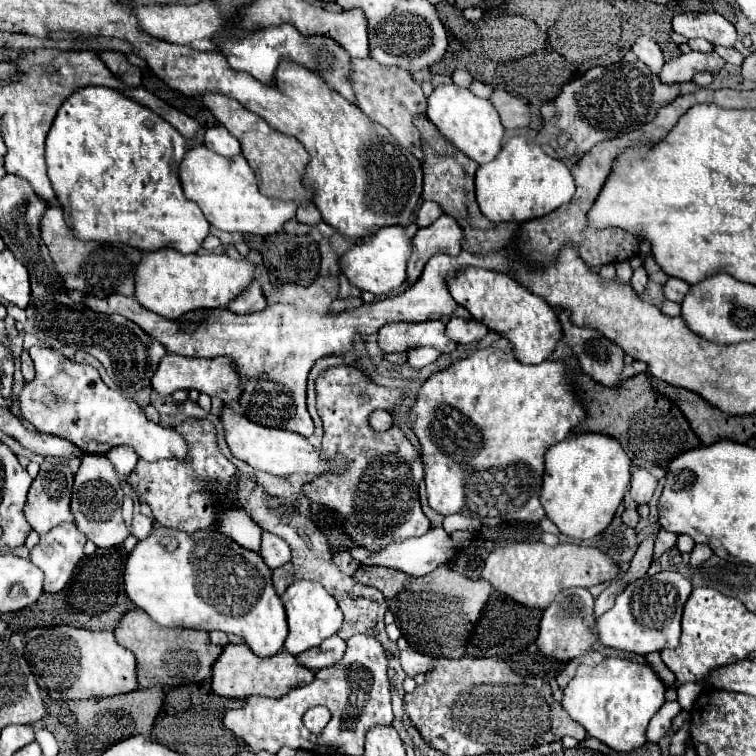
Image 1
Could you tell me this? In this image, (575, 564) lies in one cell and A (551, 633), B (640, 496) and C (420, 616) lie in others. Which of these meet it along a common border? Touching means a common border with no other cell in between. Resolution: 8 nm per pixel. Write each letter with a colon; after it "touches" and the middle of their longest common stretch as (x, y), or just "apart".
A: touches (565, 589)
B: apart
C: touches (487, 581)

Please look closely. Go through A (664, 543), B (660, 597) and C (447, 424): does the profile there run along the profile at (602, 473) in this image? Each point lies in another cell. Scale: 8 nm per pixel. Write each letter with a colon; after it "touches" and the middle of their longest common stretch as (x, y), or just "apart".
A: apart
B: apart
C: touches (543, 473)

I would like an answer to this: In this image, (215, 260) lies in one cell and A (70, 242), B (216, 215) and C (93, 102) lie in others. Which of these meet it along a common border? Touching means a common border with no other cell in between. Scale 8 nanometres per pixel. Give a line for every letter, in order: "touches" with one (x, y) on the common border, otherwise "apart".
A: touches (135, 274)
B: apart
C: touches (172, 249)

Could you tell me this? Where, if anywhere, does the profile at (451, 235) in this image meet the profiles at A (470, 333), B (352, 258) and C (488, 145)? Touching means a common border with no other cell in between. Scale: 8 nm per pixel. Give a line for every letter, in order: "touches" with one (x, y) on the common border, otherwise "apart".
A: apart
B: touches (408, 258)
C: apart

